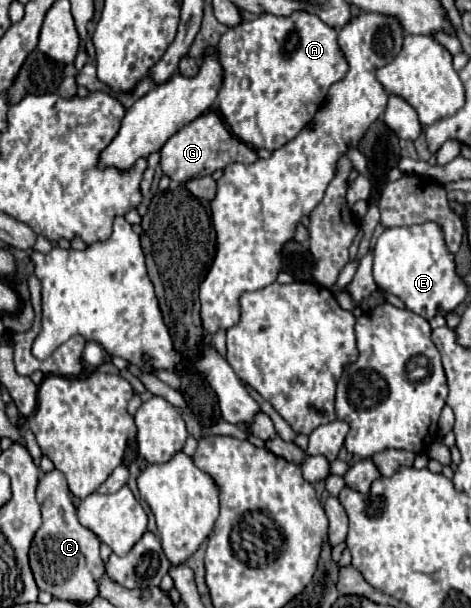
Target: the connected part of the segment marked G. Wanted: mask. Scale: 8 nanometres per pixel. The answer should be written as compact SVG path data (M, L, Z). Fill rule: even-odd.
M207 111L199 115L195 121L179 129L161 149L161 169L177 183L185 183L195 177L211 175L217 169L223 169L229 163L253 163L257 159L255 149L245 145L241 139L229 133L225 123L215 111Z

